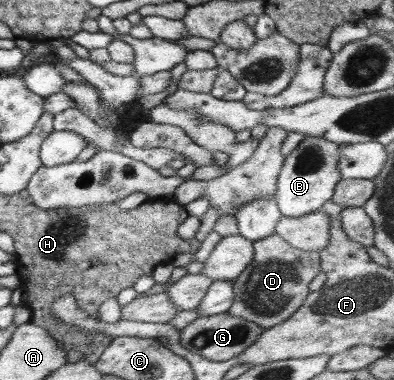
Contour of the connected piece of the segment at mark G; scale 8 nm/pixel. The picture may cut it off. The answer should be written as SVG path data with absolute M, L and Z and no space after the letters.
M229 311L212 316L201 316L180 330L180 345L193 354L214 362L224 362L243 354L260 337L264 327L254 322L232 316Z

